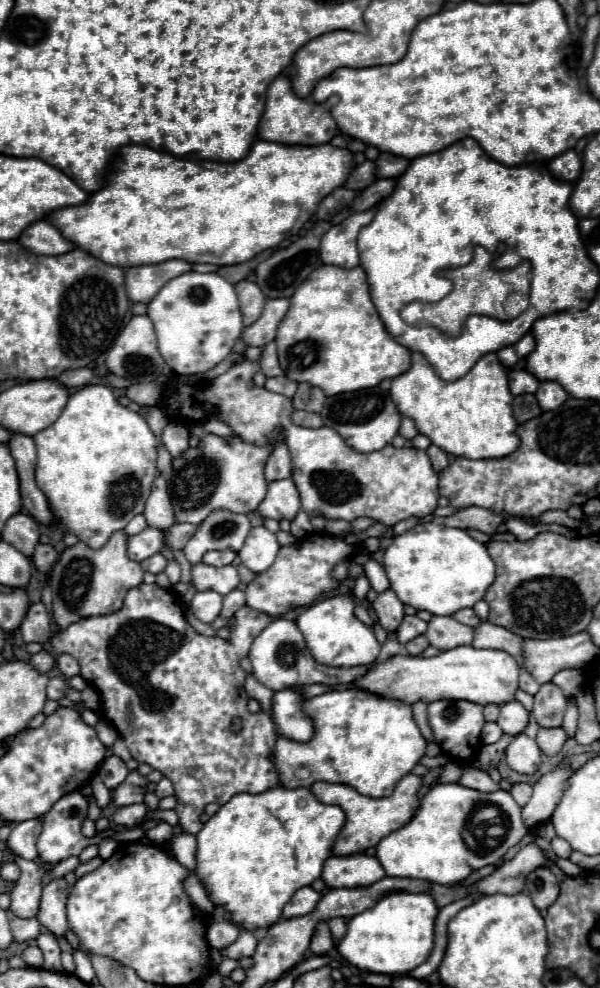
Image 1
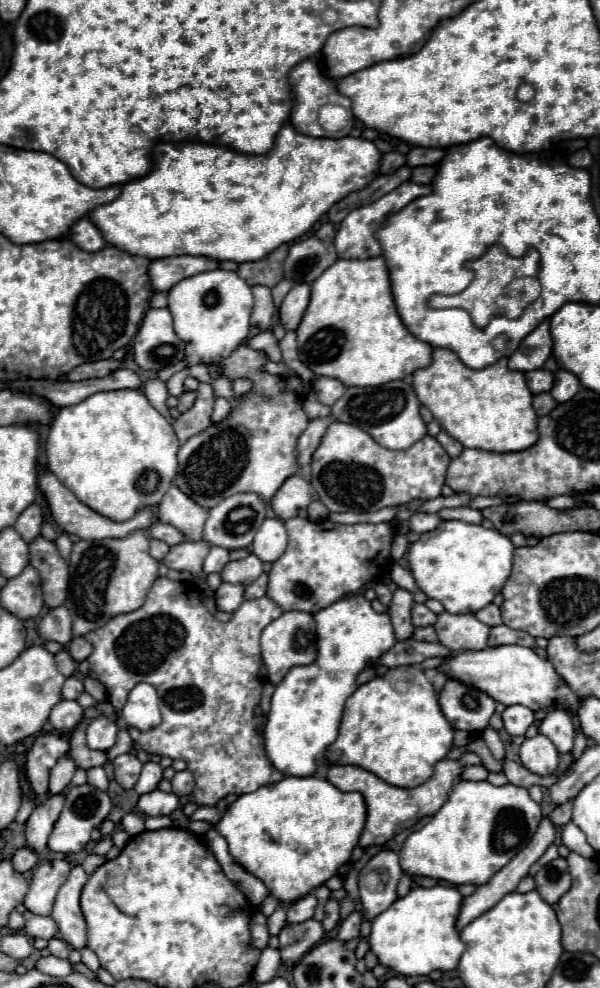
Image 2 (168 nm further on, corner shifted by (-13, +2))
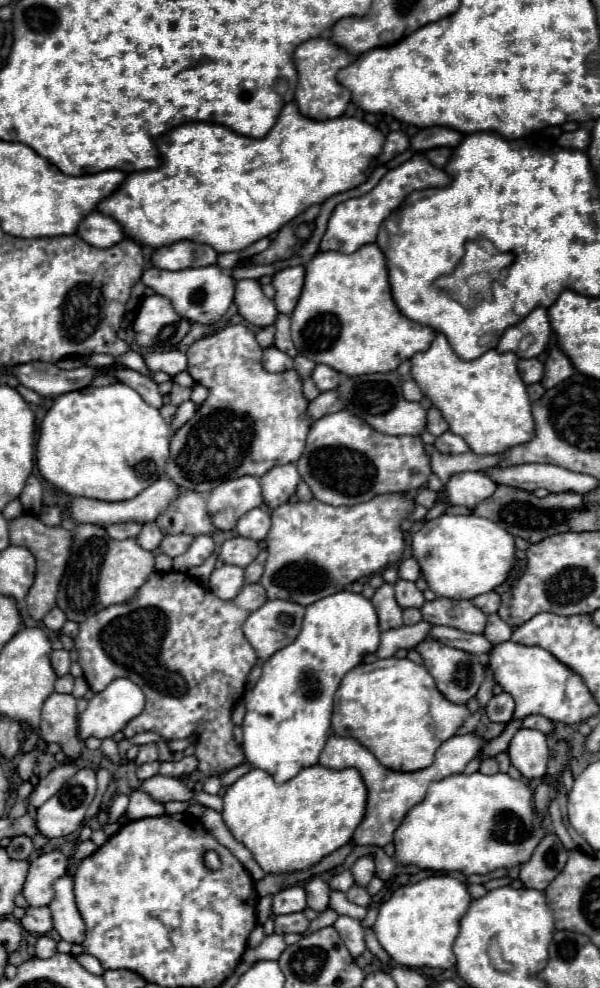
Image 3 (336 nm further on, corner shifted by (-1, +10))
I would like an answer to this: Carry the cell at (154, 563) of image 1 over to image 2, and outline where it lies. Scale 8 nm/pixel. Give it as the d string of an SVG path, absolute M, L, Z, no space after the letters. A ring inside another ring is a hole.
M186 541L180 545L170 547L170 553L162 559L168 569L176 571L190 571L194 577L202 571L202 561L210 547L204 541Z

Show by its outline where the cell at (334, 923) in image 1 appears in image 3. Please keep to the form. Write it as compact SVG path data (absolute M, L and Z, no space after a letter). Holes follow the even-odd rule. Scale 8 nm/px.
M340 915L334 923L334 929L338 931L338 935L342 937L344 945L348 947L348 951L352 953L352 957L358 957L366 951L366 945L364 945L364 927L362 927L362 921L354 919L354 917L346 917L346 915Z

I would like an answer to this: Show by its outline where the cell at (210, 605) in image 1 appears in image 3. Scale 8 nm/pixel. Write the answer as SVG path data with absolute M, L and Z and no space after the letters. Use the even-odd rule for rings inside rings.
M222 565L220 569L212 571L210 589L220 599L234 599L244 585L244 569L238 565Z

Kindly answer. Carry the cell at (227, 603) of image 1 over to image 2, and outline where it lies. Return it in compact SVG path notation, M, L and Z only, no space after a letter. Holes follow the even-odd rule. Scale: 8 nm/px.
M260 575L254 583L250 583L248 587L246 587L246 591L244 591L244 599L258 599L258 597L264 597L264 593L266 593L266 581L268 581L268 575Z

